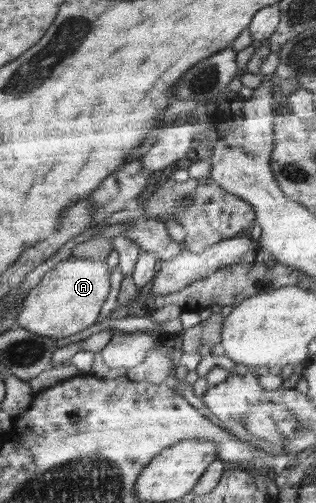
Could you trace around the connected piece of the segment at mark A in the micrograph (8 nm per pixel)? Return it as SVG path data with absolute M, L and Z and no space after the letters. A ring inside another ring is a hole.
M70 257L51 269L23 301L17 327L54 339L67 338L90 327L99 317L100 307L110 293L110 267L100 260Z

